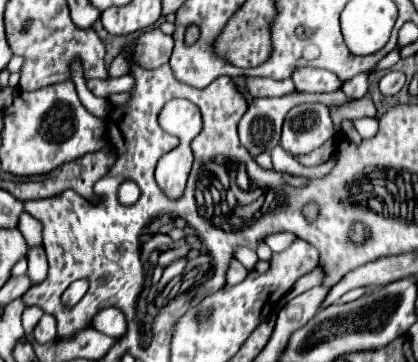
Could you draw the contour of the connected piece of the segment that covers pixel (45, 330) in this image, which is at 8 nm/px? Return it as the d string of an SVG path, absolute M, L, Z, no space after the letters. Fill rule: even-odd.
M44 314L38 322L38 326L34 328L34 340L38 344L46 344L54 338L56 338L56 318L52 314Z

